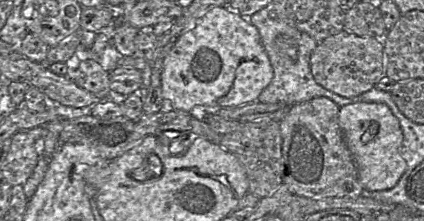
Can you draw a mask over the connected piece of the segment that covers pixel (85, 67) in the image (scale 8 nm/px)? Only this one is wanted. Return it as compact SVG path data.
M87 59L80 62L76 71L77 85L91 93L101 100L109 99L110 90L110 73L102 66L92 60Z

